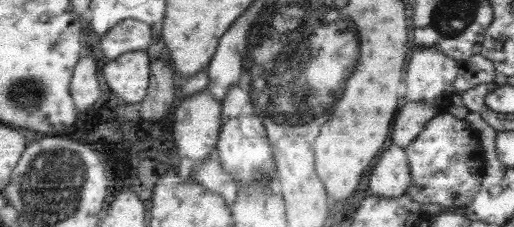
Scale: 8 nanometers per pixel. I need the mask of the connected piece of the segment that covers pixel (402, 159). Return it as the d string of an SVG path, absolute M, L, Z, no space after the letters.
M391 145L377 160L373 172L369 174L367 192L377 197L397 198L411 185L411 169L407 148Z

